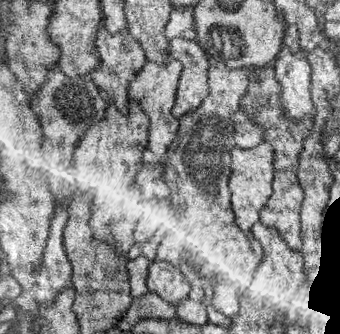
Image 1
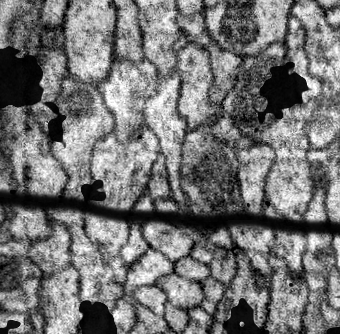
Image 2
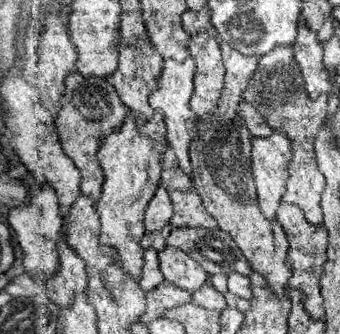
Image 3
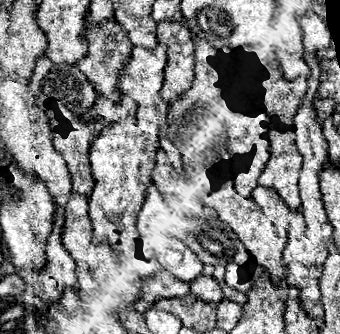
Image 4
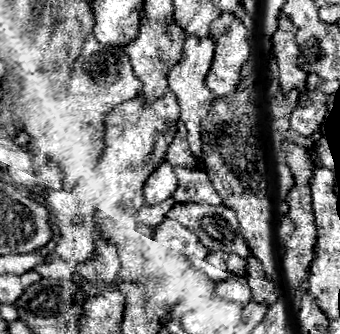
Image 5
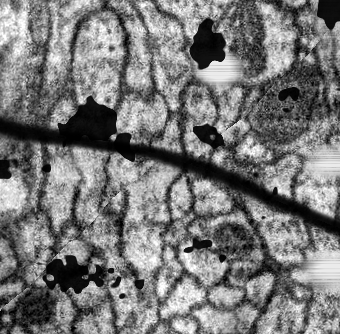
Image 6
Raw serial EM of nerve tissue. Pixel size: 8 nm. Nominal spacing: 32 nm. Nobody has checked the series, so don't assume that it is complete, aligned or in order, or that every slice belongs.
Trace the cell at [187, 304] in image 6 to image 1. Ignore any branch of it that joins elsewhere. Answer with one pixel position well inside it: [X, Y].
[151, 306]

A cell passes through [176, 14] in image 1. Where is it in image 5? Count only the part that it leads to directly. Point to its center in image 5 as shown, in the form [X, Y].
[233, 146]

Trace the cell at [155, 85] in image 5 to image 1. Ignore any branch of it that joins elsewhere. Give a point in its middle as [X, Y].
[122, 59]

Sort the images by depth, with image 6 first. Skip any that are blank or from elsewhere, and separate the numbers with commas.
6, 2, 5, 3, 4, 1

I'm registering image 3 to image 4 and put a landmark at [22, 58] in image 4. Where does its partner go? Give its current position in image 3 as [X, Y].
[51, 71]

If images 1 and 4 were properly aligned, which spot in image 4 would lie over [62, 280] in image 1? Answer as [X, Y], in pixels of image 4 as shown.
[65, 274]

